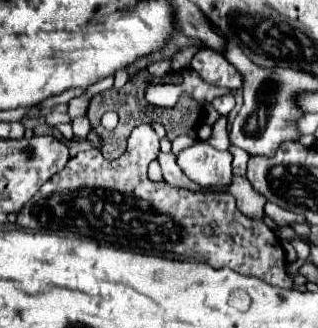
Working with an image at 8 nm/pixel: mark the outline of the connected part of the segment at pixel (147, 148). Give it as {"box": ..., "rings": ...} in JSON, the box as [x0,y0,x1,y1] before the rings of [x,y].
{"box":[17,124,293,288],"rings":[[[151,124],[137,126],[131,136],[123,156],[109,162],[97,148],[79,152],[69,160],[69,166],[55,174],[37,194],[21,208],[17,224],[33,232],[53,232],[57,236],[75,236],[93,240],[99,244],[109,244],[133,252],[163,252],[177,254],[195,262],[205,262],[213,268],[231,268],[243,276],[261,278],[279,288],[293,288],[293,278],[287,272],[285,250],[279,238],[263,220],[251,220],[241,214],[235,206],[235,198],[229,192],[217,194],[195,194],[183,188],[175,188],[167,182],[151,182],[147,176],[147,166],[159,154],[159,138]]]}

